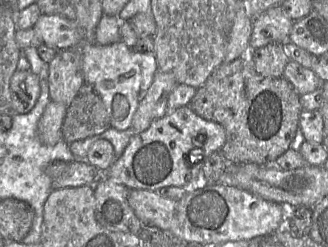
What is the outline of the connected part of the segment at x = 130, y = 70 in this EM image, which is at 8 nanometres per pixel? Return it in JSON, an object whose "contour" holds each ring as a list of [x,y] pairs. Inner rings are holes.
{"contour":[[[122,41],[104,46],[95,42],[81,43],[81,54],[85,83],[93,86],[100,95],[111,127],[120,131],[130,131],[139,102],[145,96],[158,70],[154,54],[137,52]]]}

